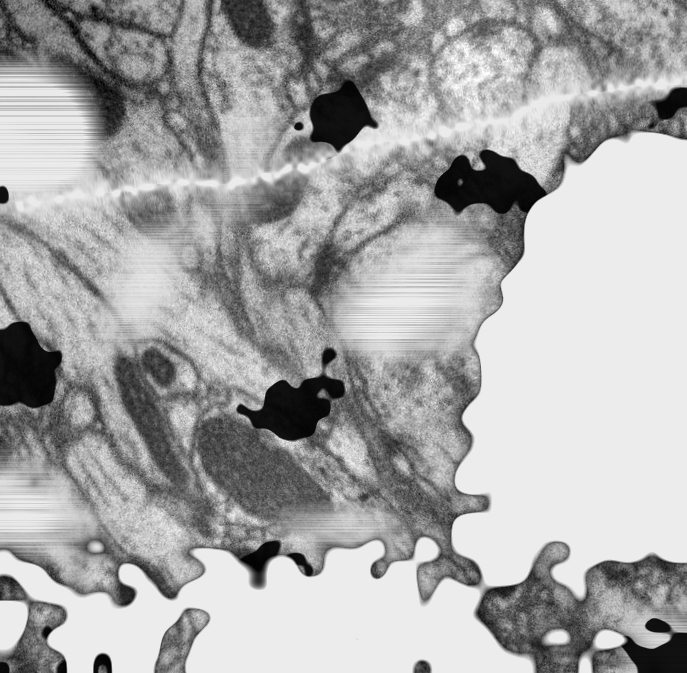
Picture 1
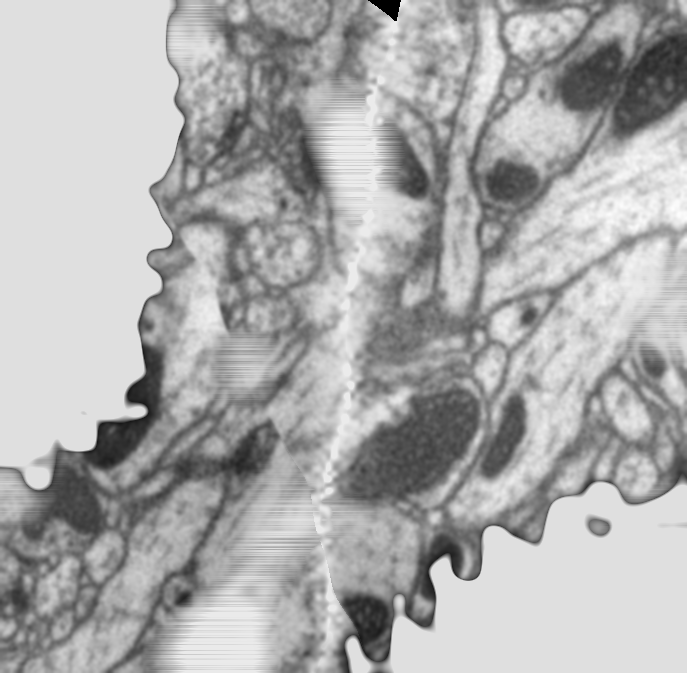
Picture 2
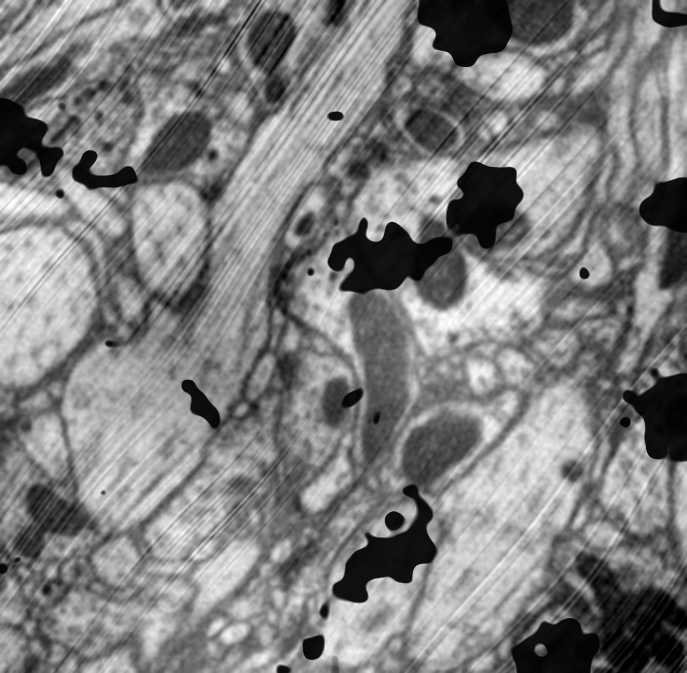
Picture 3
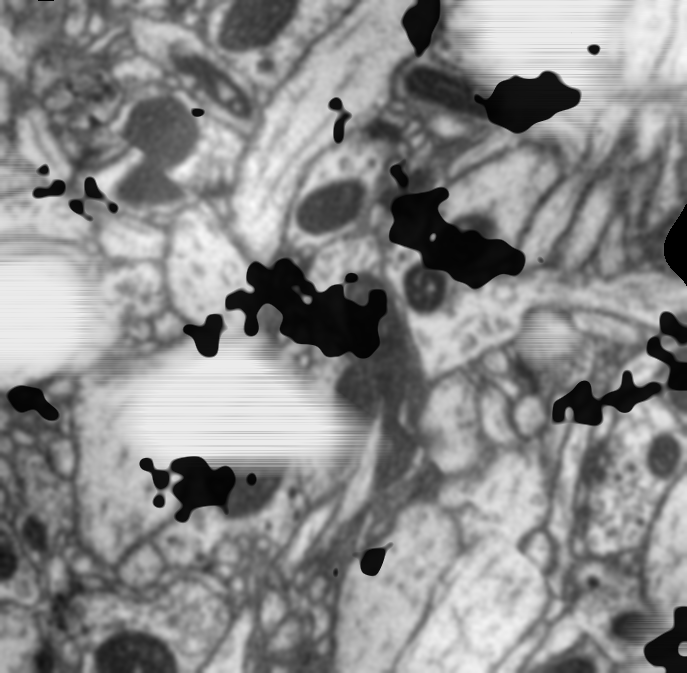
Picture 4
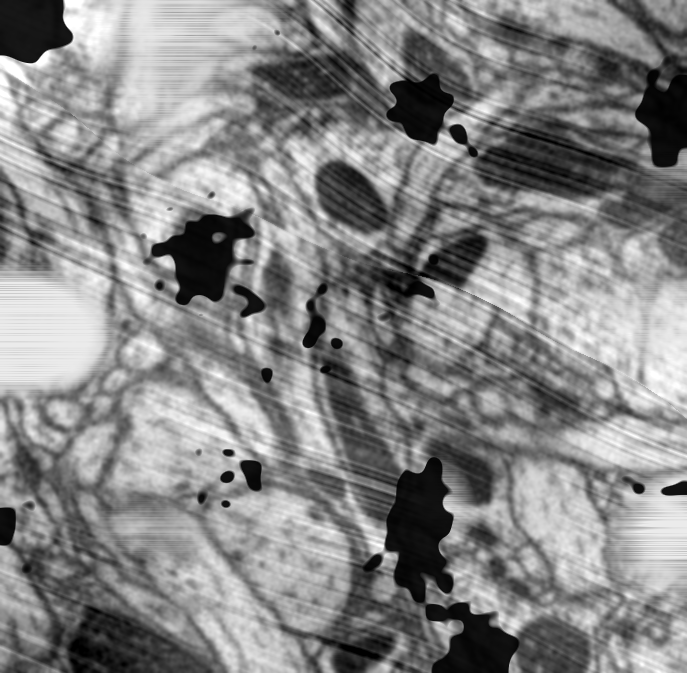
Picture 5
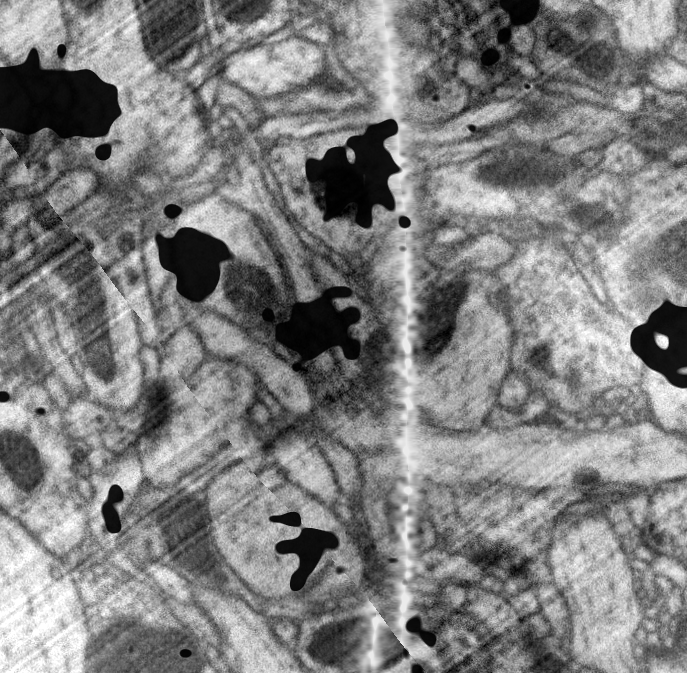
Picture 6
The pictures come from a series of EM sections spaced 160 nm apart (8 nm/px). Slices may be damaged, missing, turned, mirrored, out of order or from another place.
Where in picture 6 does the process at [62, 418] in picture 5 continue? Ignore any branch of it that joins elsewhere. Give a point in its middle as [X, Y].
[83, 417]

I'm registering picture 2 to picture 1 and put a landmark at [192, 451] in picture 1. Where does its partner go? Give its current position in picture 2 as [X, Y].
[483, 421]

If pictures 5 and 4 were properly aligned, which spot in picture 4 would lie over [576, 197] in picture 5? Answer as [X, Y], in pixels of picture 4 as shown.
[148, 207]

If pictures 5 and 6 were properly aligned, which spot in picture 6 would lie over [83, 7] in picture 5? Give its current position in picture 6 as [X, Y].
[104, 26]

